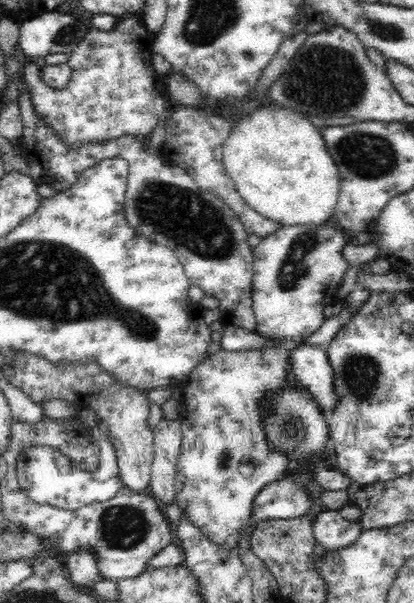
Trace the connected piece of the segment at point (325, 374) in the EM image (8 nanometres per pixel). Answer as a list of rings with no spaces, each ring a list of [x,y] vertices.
[[[303,345],[295,347],[292,355],[292,371],[295,380],[308,391],[318,409],[329,414],[337,408],[339,398],[333,386],[336,375],[327,357],[327,352],[320,346]]]

